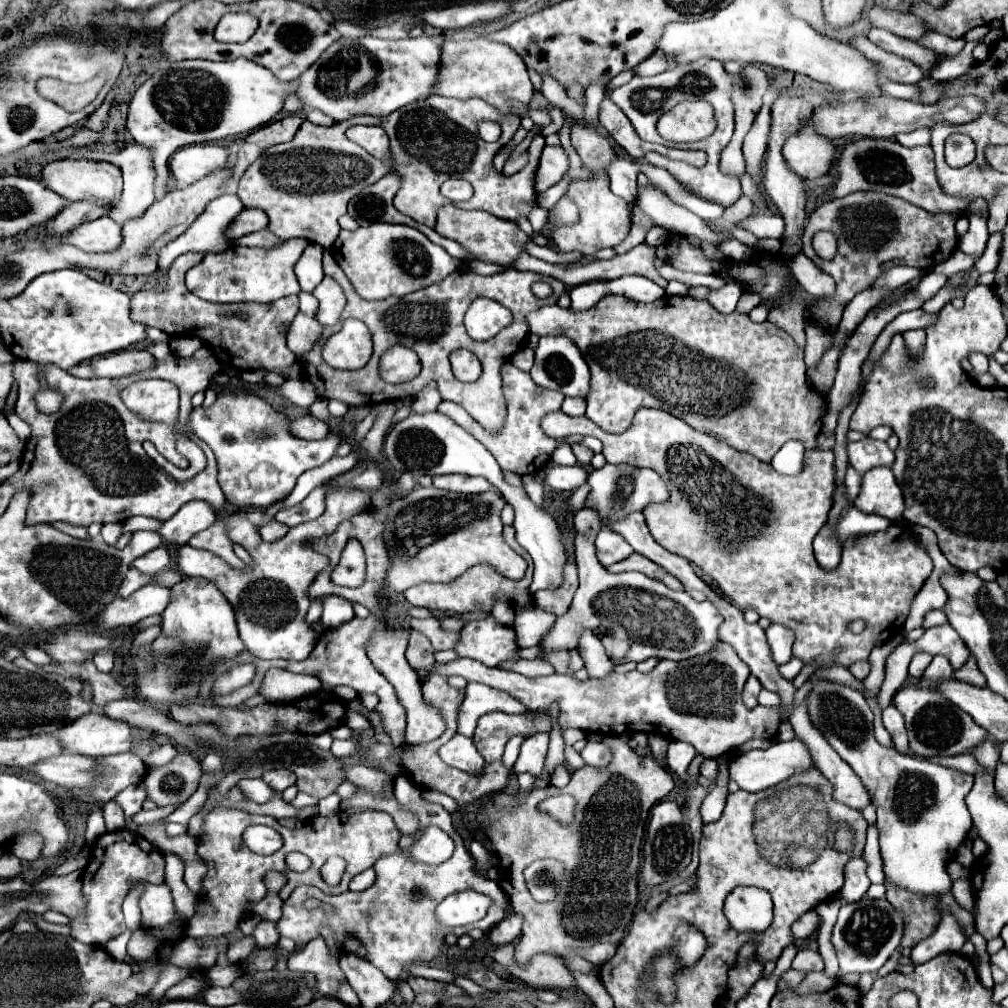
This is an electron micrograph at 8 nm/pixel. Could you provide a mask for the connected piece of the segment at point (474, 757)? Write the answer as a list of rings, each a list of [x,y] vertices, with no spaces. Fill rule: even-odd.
[[[456,734],[439,749],[440,758],[449,766],[464,770],[464,772],[480,772],[482,770],[482,756],[472,744],[472,738]]]

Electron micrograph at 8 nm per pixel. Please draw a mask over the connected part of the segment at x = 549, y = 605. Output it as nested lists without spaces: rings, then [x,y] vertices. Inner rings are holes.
[[[566,564],[564,566],[564,582],[556,590],[541,590],[533,594],[533,600],[545,610],[555,614],[557,617],[566,613],[578,588],[578,576],[576,566]]]

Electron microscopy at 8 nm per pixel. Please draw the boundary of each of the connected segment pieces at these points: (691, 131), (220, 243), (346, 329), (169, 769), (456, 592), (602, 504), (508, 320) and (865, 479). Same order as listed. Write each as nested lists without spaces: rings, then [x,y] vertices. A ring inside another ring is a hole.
[[[704,100],[680,102],[662,114],[657,122],[660,136],[672,142],[694,142],[712,134],[714,108]]]
[[[224,194],[224,196],[218,196],[216,200],[212,200],[212,202],[208,204],[208,208],[204,210],[204,214],[202,214],[182,236],[178,236],[176,240],[172,240],[168,246],[162,248],[160,258],[158,258],[160,270],[162,270],[162,272],[168,272],[170,264],[172,264],[180,254],[186,254],[186,252],[202,252],[202,254],[208,254],[208,252],[214,252],[214,254],[224,252],[224,250],[232,244],[232,240],[228,240],[228,238],[224,236],[224,228],[236,218],[236,214],[238,214],[242,208],[244,208],[244,206],[242,206],[240,198],[234,196],[234,194]]]
[[[344,320],[342,330],[322,346],[322,358],[338,370],[360,370],[372,356],[372,338],[360,320]]]
[[[188,752],[178,754],[172,762],[154,768],[144,778],[148,800],[156,806],[180,806],[186,802],[198,788],[200,780],[200,764]]]
[[[504,526],[504,540],[506,544],[518,552],[526,562],[528,562],[528,570],[524,574],[522,580],[508,580],[504,578],[502,574],[498,574],[496,570],[492,570],[492,566],[488,564],[476,564],[472,566],[470,570],[466,570],[460,578],[448,582],[448,584],[420,584],[420,586],[414,586],[410,590],[404,592],[404,598],[412,604],[412,606],[422,606],[422,608],[428,608],[428,610],[452,610],[452,612],[472,612],[476,606],[482,608],[484,612],[490,612],[490,606],[492,606],[492,598],[494,594],[506,594],[508,600],[516,600],[512,604],[518,604],[518,606],[524,606],[524,602],[528,604],[532,600],[532,596],[528,594],[528,584],[532,582],[532,558],[530,554],[516,542],[516,534],[514,534],[514,526]]]
[[[604,464],[602,468],[590,472],[588,484],[590,484],[588,498],[594,502],[598,514],[614,520],[628,516],[632,510],[642,510],[650,502],[664,502],[668,498],[668,488],[654,470],[636,468],[630,464],[618,464],[618,466]]]
[[[476,298],[464,318],[466,332],[474,340],[494,338],[502,328],[512,324],[512,312],[490,298]]]
[[[876,466],[862,476],[862,488],[854,506],[868,514],[880,514],[892,522],[902,520],[902,490],[888,466]]]

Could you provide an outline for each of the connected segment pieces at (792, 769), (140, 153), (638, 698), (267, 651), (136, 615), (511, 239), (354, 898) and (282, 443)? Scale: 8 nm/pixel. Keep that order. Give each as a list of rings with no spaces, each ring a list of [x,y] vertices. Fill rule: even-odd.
[[[794,738],[790,742],[774,742],[766,750],[750,750],[746,754],[738,754],[728,764],[728,776],[742,790],[746,790],[746,792],[760,792],[760,790],[766,790],[770,786],[776,786],[778,782],[786,780],[792,774],[808,770],[810,766],[812,766],[812,760],[810,760],[808,748],[800,740]]]
[[[134,142],[134,144],[128,144],[124,150],[120,150],[120,152],[116,152],[116,154],[106,154],[106,152],[98,152],[94,148],[87,147],[82,148],[80,152],[82,156],[92,160],[112,162],[114,166],[120,166],[120,170],[122,170],[124,190],[122,190],[122,196],[120,196],[118,206],[114,206],[114,208],[110,210],[110,214],[108,214],[114,222],[126,224],[126,222],[132,220],[132,218],[140,218],[140,214],[144,214],[144,210],[148,210],[148,206],[156,200],[156,198],[154,198],[156,168],[152,166],[152,150],[148,150],[146,146],[140,146],[140,144]]]
[[[718,642],[718,646],[710,652],[704,654],[700,658],[692,658],[692,660],[682,660],[682,662],[674,662],[674,660],[660,660],[656,664],[656,668],[648,674],[640,674],[638,670],[628,672],[628,674],[612,674],[604,680],[594,680],[588,678],[586,682],[578,682],[572,676],[564,676],[564,674],[552,674],[552,676],[536,676],[536,678],[528,678],[516,672],[508,672],[508,670],[500,670],[500,668],[490,668],[486,664],[480,664],[478,660],[470,660],[470,658],[458,658],[450,664],[434,664],[428,670],[418,670],[420,680],[428,674],[446,674],[446,676],[464,676],[468,682],[480,682],[486,684],[490,688],[496,690],[504,690],[508,694],[512,694],[514,698],[518,698],[522,704],[526,704],[526,708],[530,712],[542,710],[546,714],[550,714],[550,706],[552,702],[558,704],[558,724],[560,728],[580,728],[584,732],[600,732],[600,734],[626,734],[626,730],[630,732],[652,732],[652,734],[662,734],[666,738],[672,740],[682,740],[688,742],[696,748],[698,754],[702,754],[704,758],[716,758],[722,756],[726,752],[730,752],[732,748],[744,744],[746,740],[752,738],[776,738],[778,726],[782,722],[782,710],[780,708],[764,708],[764,706],[756,706],[754,710],[746,710],[740,698],[742,692],[742,682],[740,680],[732,680],[730,682],[730,672],[728,670],[748,670],[744,666],[744,662],[738,658],[738,654],[732,650],[732,646]]]
[[[332,490],[332,494],[326,494],[326,510],[320,518],[290,528],[290,532],[278,542],[264,542],[260,538],[258,528],[248,518],[232,514],[222,521],[227,526],[231,541],[243,546],[252,556],[254,564],[248,568],[248,572],[236,572],[218,556],[206,550],[190,548],[188,544],[176,548],[174,552],[176,564],[180,572],[184,572],[186,576],[208,578],[220,588],[220,592],[234,606],[240,638],[252,656],[260,660],[272,658],[304,660],[316,646],[316,636],[312,628],[304,624],[304,616],[310,608],[306,590],[316,578],[316,574],[328,566],[326,556],[310,550],[308,538],[332,534],[340,522],[352,518],[354,514],[366,510],[368,506],[370,506],[368,490]]]
[[[148,584],[128,598],[116,598],[110,606],[104,606],[104,610],[100,610],[100,614],[96,614],[92,622],[102,630],[110,630],[120,624],[132,626],[142,618],[162,614],[162,610],[168,606],[168,598],[170,588]]]
[[[444,206],[438,210],[434,230],[462,244],[470,254],[476,254],[478,260],[494,262],[500,266],[510,266],[510,262],[524,250],[528,240],[528,234],[524,234],[512,220],[500,220],[482,210],[460,210],[456,206]]]
[[[402,776],[394,778],[394,796],[398,798],[400,804],[404,804],[408,810],[412,810],[420,818],[420,826],[438,826],[444,832],[448,832],[448,836],[456,842],[456,850],[452,858],[448,858],[446,862],[438,866],[432,866],[432,864],[410,860],[404,852],[382,856],[374,864],[376,882],[364,892],[344,892],[338,896],[326,896],[314,886],[298,886],[292,892],[292,896],[284,902],[284,908],[282,908],[284,916],[278,920],[278,932],[280,936],[288,936],[296,944],[300,944],[300,942],[308,942],[316,938],[318,926],[322,922],[328,922],[330,928],[334,930],[334,938],[338,940],[340,948],[366,958],[378,970],[382,970],[386,978],[396,982],[406,974],[406,968],[410,968],[410,964],[428,964],[430,960],[434,960],[442,946],[444,936],[452,932],[450,928],[444,928],[436,920],[434,910],[440,904],[440,900],[444,900],[446,896],[458,890],[476,890],[490,896],[494,904],[488,910],[486,918],[478,922],[478,928],[486,932],[506,916],[506,910],[504,910],[506,900],[502,898],[506,894],[502,894],[496,882],[486,880],[476,870],[476,862],[472,854],[466,850],[460,834],[450,824],[450,814],[440,804],[422,800],[420,798],[422,794],[418,788],[414,788],[412,780],[404,780]],[[308,898],[316,898],[320,902],[330,904],[330,912],[324,912],[322,908],[306,910],[304,902]]]
[[[222,392],[212,406],[196,406],[190,412],[188,426],[196,438],[204,440],[212,448],[218,462],[218,484],[226,500],[236,508],[270,508],[272,504],[284,500],[292,492],[296,476],[310,468],[322,466],[336,454],[336,448],[342,442],[338,434],[328,434],[320,442],[308,442],[292,436],[284,426],[282,416],[274,412],[274,408],[264,398],[250,392]],[[266,428],[270,432],[268,440],[256,442],[252,434]]]

